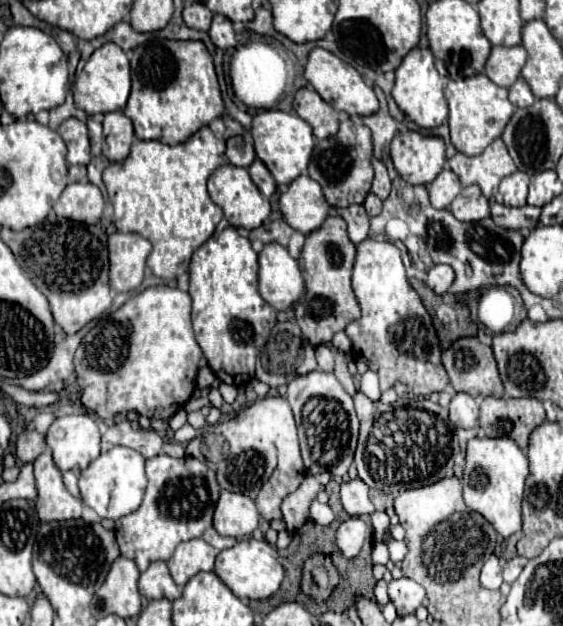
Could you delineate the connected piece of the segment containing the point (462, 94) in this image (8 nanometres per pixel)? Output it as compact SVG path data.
M475 74L459 82L449 82L445 88L445 98L449 102L451 142L459 152L467 156L477 156L495 138L499 138L515 110L507 98L507 88L493 84L485 74Z

